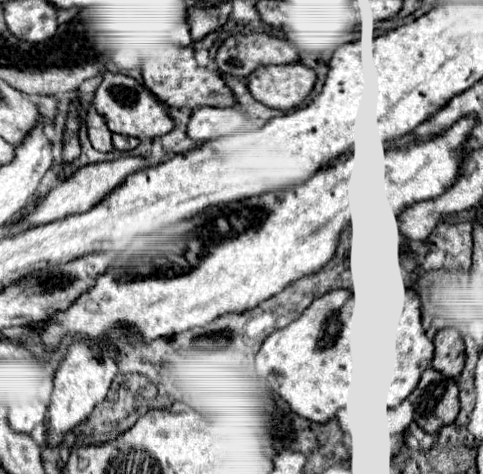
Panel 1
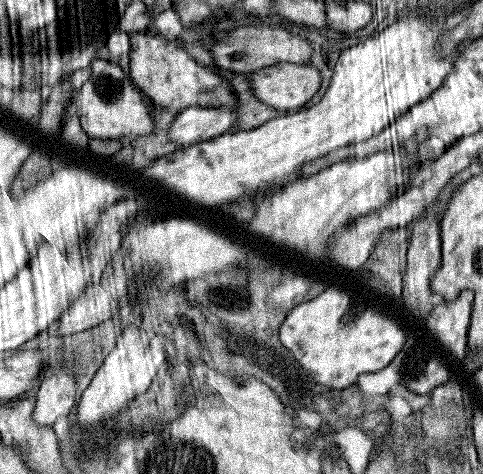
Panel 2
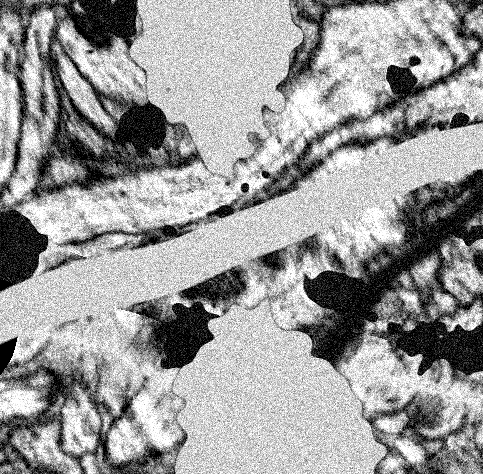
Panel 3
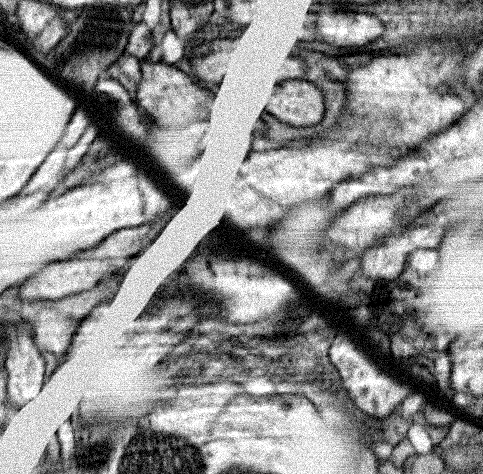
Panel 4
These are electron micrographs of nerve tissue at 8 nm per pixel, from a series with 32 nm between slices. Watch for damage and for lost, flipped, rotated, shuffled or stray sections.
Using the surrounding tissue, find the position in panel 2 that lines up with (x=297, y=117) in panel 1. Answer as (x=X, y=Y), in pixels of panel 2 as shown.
(x=296, y=117)

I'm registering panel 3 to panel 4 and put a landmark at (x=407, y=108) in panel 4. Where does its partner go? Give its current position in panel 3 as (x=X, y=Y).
(x=392, y=57)

